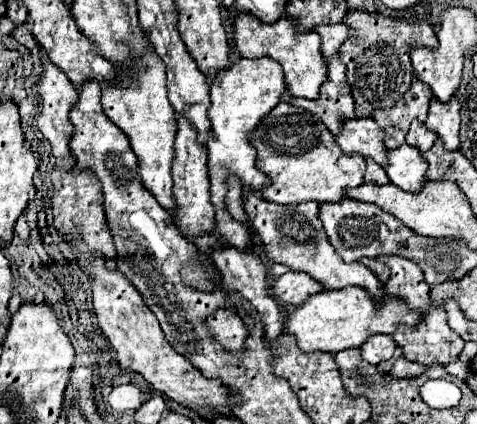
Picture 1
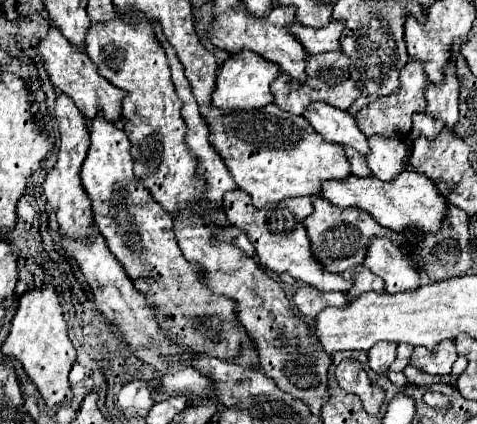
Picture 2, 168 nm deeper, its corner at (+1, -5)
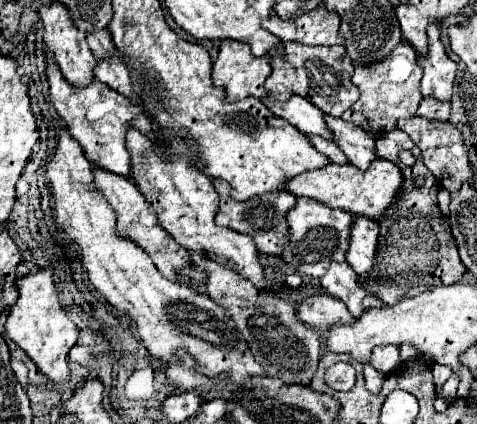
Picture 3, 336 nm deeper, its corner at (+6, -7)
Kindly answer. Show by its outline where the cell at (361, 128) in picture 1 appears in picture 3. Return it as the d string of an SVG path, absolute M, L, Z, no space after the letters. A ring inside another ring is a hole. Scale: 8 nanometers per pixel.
M292 95L284 103L276 103L270 97L264 97L264 105L272 111L272 115L286 119L290 125L296 125L304 135L320 135L324 139L332 139L332 135L328 135L330 131L324 125L324 113L320 113L320 109L304 97Z

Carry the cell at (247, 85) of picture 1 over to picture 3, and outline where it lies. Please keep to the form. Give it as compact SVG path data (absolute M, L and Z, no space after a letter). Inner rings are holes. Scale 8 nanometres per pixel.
M224 39L212 67L212 79L226 89L226 101L266 97L264 79L272 73L268 57L254 57L246 43Z

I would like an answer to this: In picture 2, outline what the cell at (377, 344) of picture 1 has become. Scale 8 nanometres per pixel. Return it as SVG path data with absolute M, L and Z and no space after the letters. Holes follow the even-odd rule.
M377 343L375 347L369 349L369 367L377 373L385 373L389 369L389 365L393 363L393 359L397 357L395 353L397 345L395 343Z

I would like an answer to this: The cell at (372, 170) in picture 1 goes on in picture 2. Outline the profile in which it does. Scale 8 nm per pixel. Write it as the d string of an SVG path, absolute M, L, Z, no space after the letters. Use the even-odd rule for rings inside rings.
M345 147L345 153L347 153L349 161L351 161L351 171L355 175L361 175L361 177L369 177L371 175L371 171L367 169L367 161L365 161L365 157L361 153L357 153L355 149L349 149L349 147Z

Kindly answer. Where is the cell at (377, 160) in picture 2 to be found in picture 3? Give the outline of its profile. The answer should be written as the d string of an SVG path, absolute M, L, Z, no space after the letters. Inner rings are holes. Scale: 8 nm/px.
M324 117L328 131L332 133L332 141L342 149L342 153L348 157L348 161L366 171L370 167L370 163L376 159L376 141L374 137L370 137L364 129L360 129L358 125L346 123L342 119Z

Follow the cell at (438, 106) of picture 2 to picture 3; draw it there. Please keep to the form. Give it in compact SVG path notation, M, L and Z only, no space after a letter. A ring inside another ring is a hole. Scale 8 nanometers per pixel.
M436 23L428 25L428 53L418 55L418 63L424 69L422 77L422 95L436 97L440 101L450 101L452 83L456 75L456 63L446 55L440 41L440 29Z

